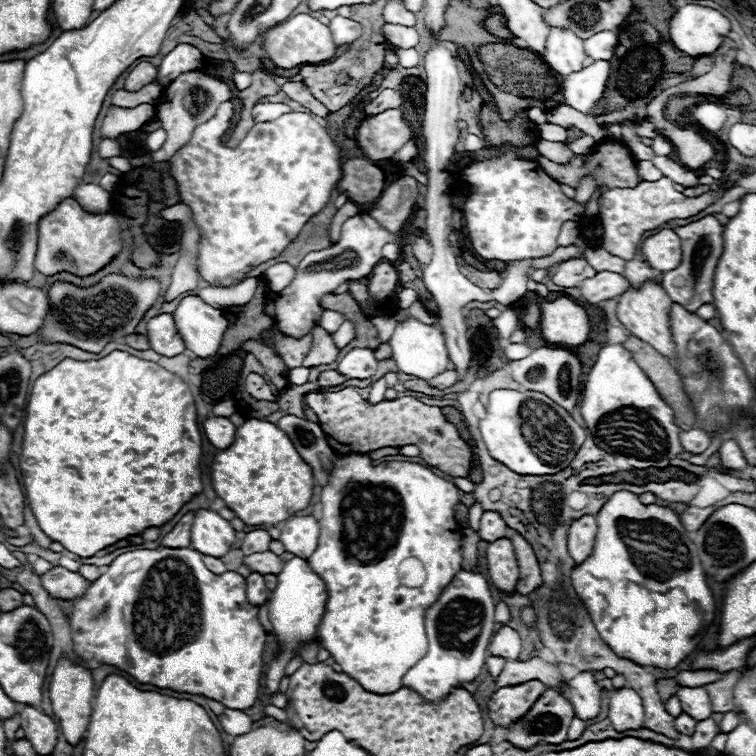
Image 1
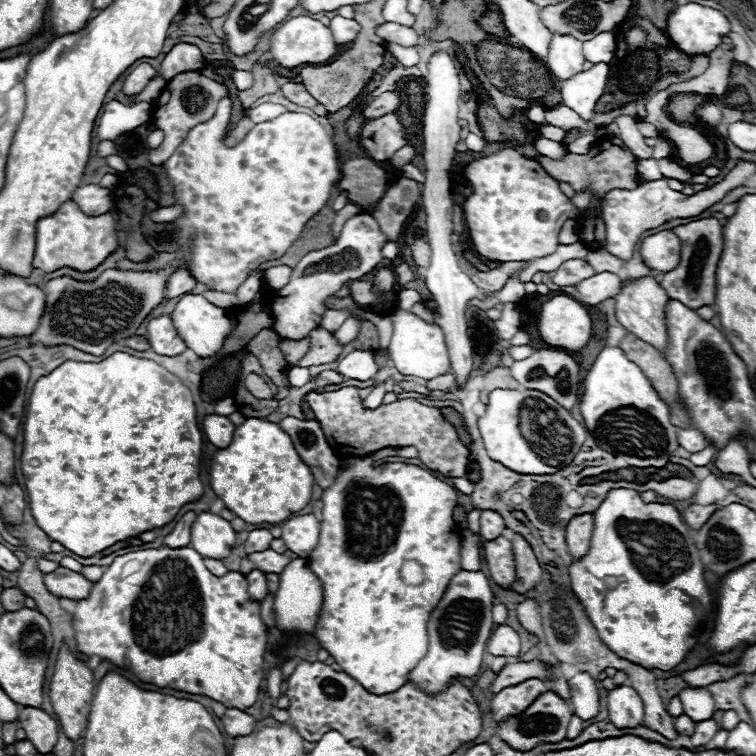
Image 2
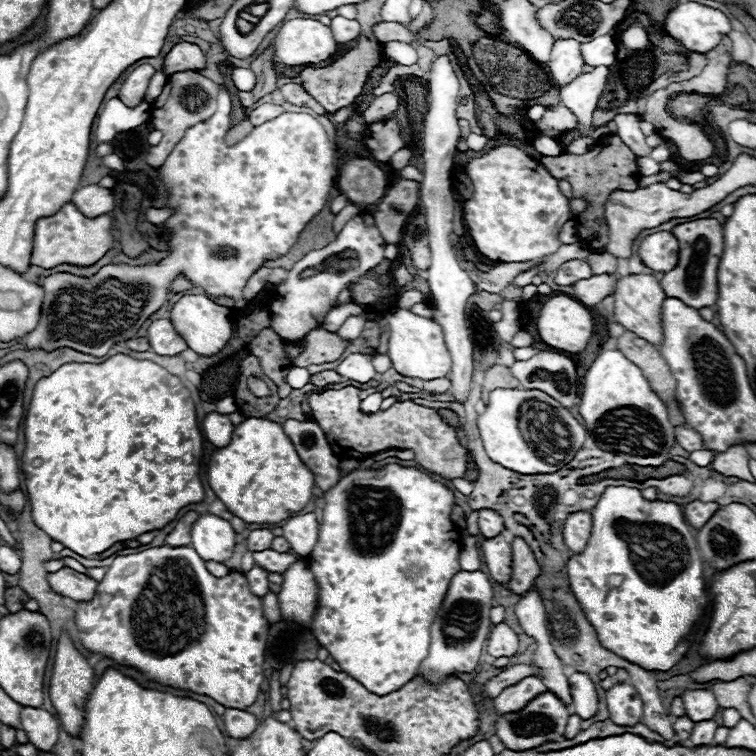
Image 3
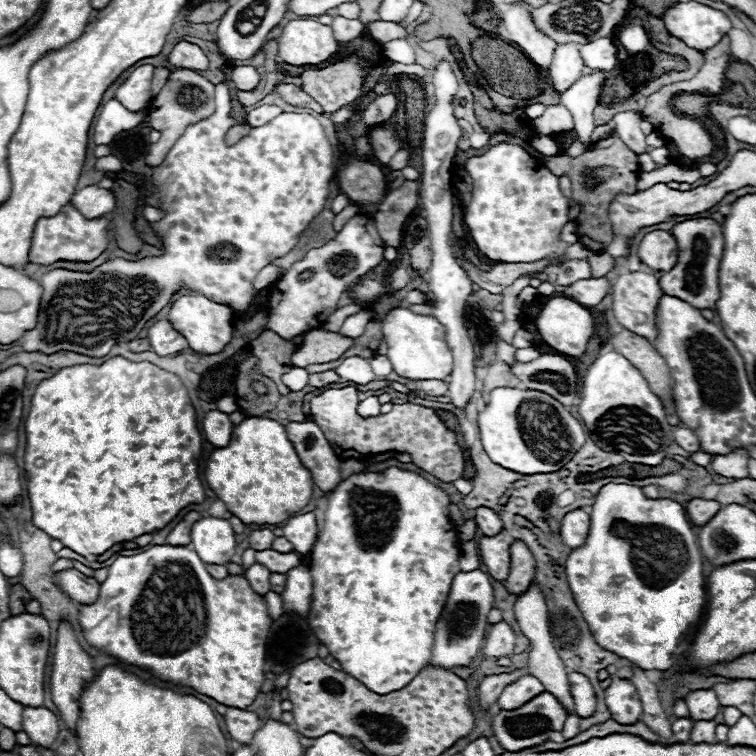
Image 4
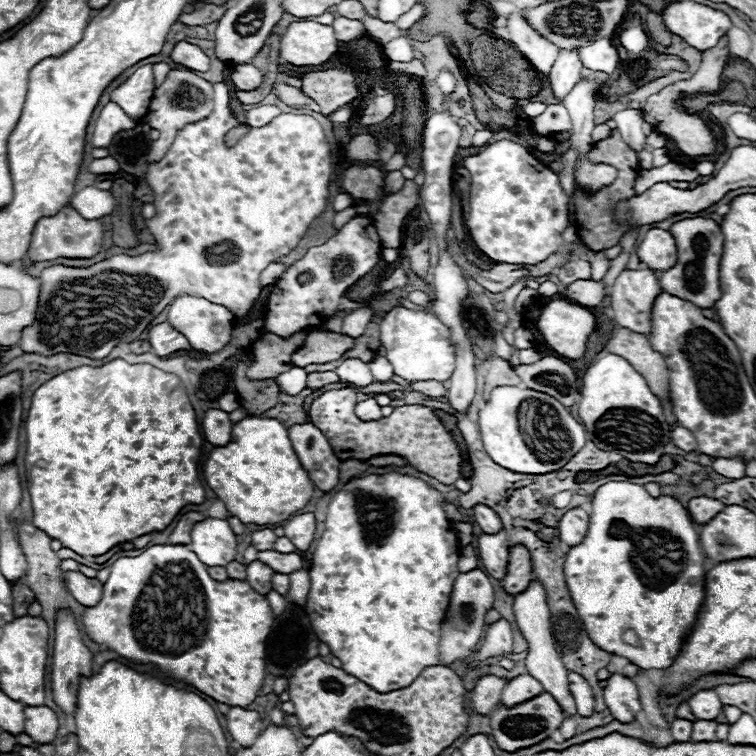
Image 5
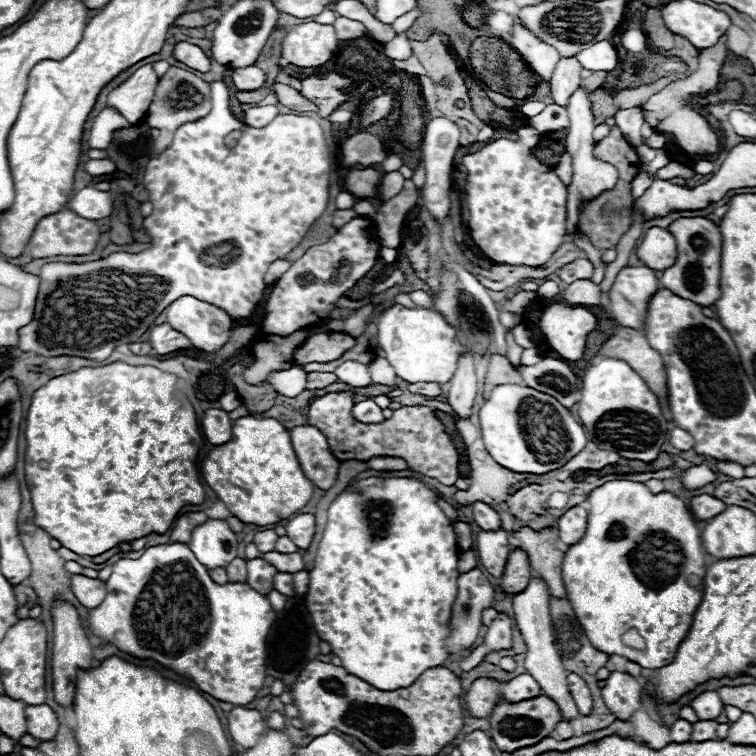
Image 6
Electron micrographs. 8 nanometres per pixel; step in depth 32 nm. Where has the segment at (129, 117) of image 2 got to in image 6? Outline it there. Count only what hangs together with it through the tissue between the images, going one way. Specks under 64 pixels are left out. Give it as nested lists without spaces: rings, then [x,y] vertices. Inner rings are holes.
[[[104,108],[98,114],[98,118],[94,120],[94,124],[92,124],[90,138],[88,138],[88,146],[90,148],[104,150],[112,142],[112,132],[131,126],[125,118],[122,118],[122,114],[116,108]]]

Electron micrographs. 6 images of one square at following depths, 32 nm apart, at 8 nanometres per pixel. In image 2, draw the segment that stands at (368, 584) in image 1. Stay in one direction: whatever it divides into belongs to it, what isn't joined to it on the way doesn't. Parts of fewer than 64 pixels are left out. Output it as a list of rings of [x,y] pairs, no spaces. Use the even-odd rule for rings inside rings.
[[[352,456],[348,458],[348,466],[340,466],[338,474],[332,482],[332,486],[328,486],[322,492],[322,520],[320,520],[320,540],[318,546],[314,548],[314,552],[308,558],[308,566],[310,570],[320,578],[322,586],[324,586],[324,604],[322,604],[322,612],[314,630],[314,636],[318,638],[320,646],[326,648],[330,652],[330,656],[342,666],[342,672],[346,672],[348,676],[352,676],[356,682],[360,682],[368,692],[372,694],[390,694],[396,692],[400,686],[404,686],[408,670],[412,670],[412,666],[416,666],[416,662],[420,662],[420,658],[426,656],[426,646],[428,646],[428,632],[426,632],[426,622],[428,616],[432,612],[432,608],[436,606],[436,602],[440,602],[444,590],[448,588],[448,582],[452,580],[454,574],[458,574],[460,568],[460,530],[452,518],[454,506],[458,504],[458,490],[446,482],[442,482],[440,478],[436,478],[428,468],[422,466],[414,466],[414,464],[402,464],[402,462],[386,462],[378,468],[370,466],[370,458],[360,458],[360,456]],[[406,560],[418,560],[424,568],[424,582],[420,586],[408,586],[402,582],[400,578],[400,566]]]

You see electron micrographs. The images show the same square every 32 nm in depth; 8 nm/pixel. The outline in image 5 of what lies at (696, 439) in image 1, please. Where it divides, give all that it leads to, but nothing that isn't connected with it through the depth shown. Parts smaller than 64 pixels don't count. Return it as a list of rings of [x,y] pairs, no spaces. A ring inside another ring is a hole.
[[[676,426],[676,428],[672,430],[672,442],[674,442],[678,448],[686,450],[686,452],[694,452],[696,446],[698,446],[694,434],[692,434],[690,430],[682,428],[682,426]]]

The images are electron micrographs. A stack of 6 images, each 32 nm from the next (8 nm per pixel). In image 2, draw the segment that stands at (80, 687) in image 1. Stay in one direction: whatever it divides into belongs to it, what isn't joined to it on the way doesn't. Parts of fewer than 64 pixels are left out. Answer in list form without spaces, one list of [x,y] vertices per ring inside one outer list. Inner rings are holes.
[[[62,646],[60,654],[58,654],[58,660],[56,660],[56,666],[54,666],[52,680],[50,680],[50,700],[52,700],[52,706],[54,706],[54,714],[60,720],[62,732],[72,742],[82,738],[82,732],[86,730],[92,694],[94,694],[92,670],[80,658],[76,658],[74,652],[70,652],[70,650],[66,650],[66,646]]]

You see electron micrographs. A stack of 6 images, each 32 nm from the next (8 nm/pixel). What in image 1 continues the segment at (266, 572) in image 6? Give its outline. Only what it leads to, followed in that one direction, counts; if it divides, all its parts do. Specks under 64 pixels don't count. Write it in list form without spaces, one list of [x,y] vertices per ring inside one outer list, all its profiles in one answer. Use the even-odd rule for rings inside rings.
[[[252,572],[246,578],[246,598],[248,598],[248,602],[260,608],[268,600],[268,596],[270,596],[270,590],[264,584],[264,576]]]

